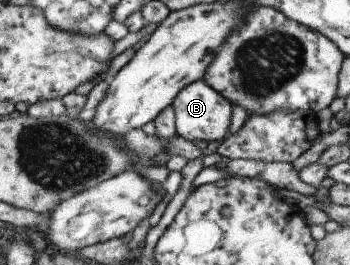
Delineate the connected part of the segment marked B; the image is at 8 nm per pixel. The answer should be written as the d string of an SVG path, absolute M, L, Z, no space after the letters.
M199 79L183 89L172 104L176 112L178 135L201 146L208 142L221 144L232 130L234 105L205 79Z

